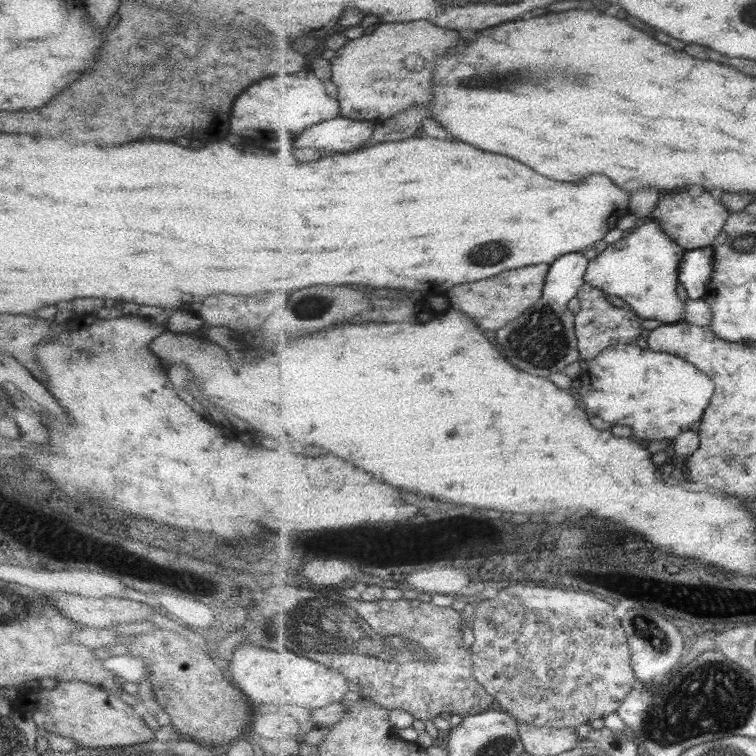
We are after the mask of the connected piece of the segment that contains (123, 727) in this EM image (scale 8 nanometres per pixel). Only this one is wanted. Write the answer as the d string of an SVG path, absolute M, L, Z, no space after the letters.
M77 680L56 681L51 689L43 687L19 689L19 692L10 701L13 712L29 714L37 728L54 732L59 736L70 738L79 747L107 748L122 747L153 741L154 732L143 722L139 714L133 712L131 705L127 705L119 699L118 691L101 690L92 684Z

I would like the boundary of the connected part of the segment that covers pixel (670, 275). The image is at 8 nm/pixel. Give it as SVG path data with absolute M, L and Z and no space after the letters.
M653 220L628 234L623 240L615 241L590 260L586 272L586 283L600 288L606 294L614 294L632 307L641 319L660 320L663 324L675 324L685 320L687 300L681 300L677 294L680 283L680 266L684 261L686 250L664 231L664 228Z

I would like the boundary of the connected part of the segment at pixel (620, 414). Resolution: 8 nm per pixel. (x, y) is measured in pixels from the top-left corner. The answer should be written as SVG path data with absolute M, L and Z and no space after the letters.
M634 343L614 344L597 358L582 359L581 376L579 377L578 397L581 398L580 401L586 410L593 410L591 414L597 414L605 422L631 426L635 436L648 441L675 440L681 432L691 430L691 426L695 422L702 420L703 414L716 392L716 384L712 377L707 376L684 357L675 356L669 352L655 352L649 348L639 348Z

